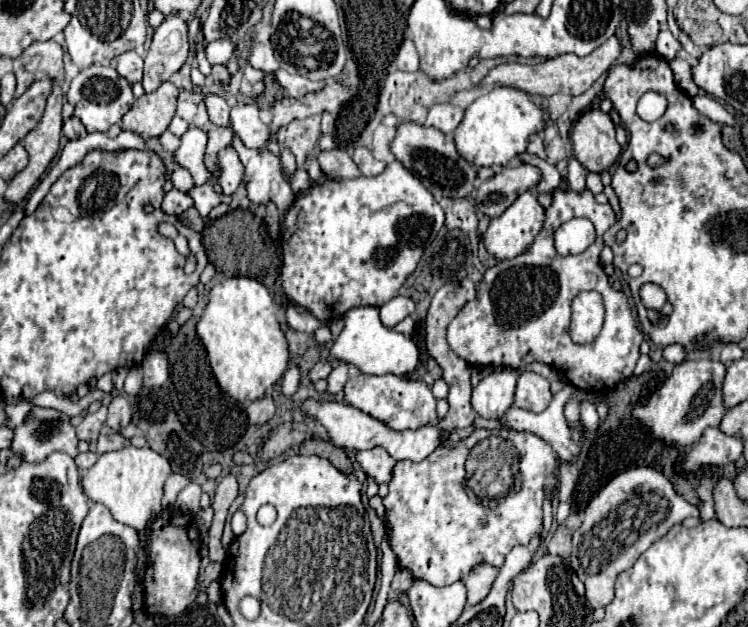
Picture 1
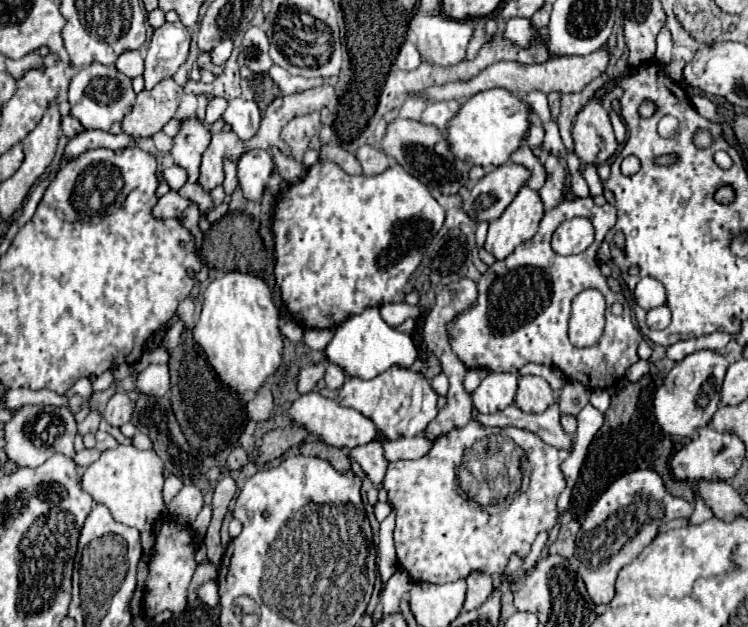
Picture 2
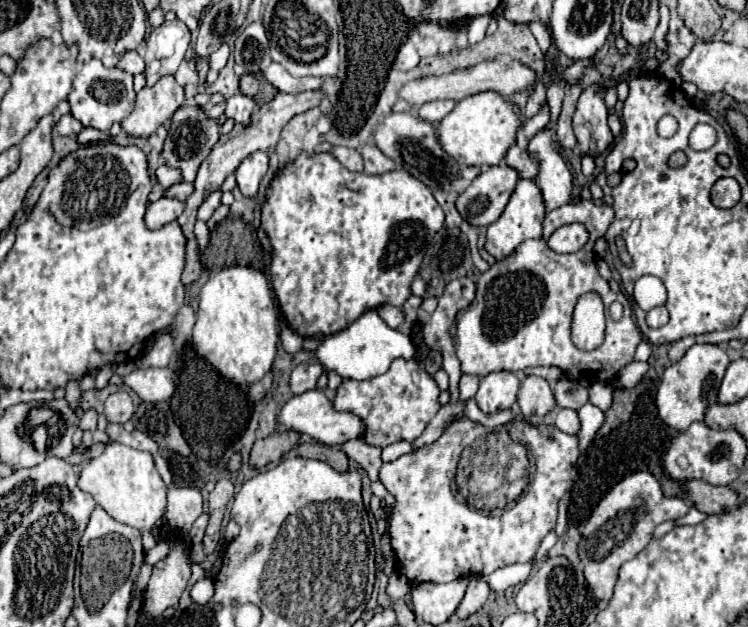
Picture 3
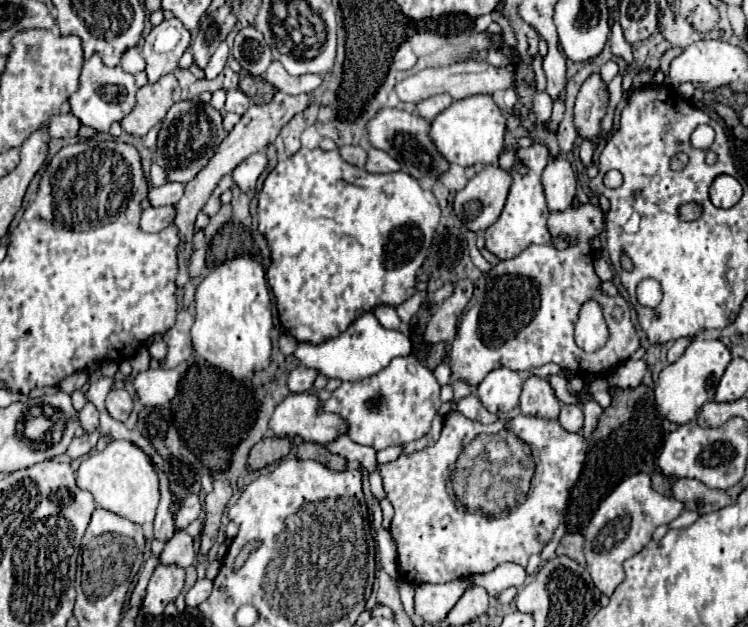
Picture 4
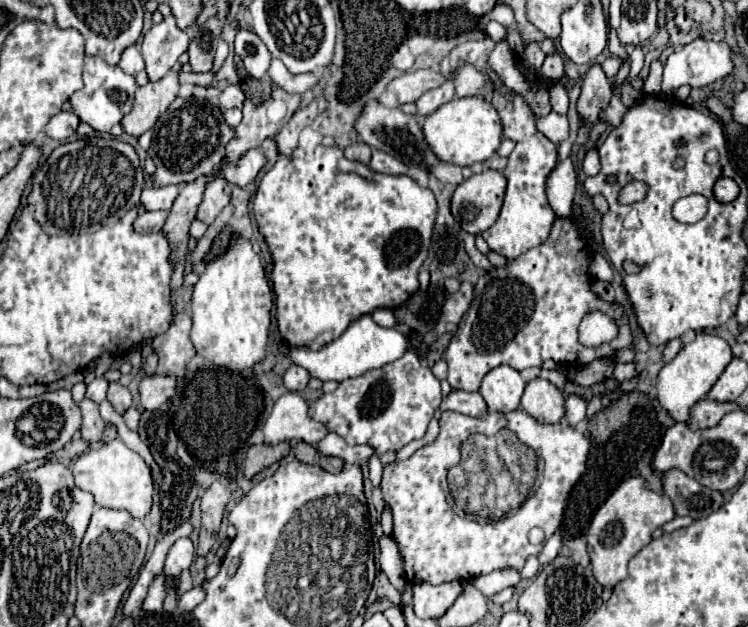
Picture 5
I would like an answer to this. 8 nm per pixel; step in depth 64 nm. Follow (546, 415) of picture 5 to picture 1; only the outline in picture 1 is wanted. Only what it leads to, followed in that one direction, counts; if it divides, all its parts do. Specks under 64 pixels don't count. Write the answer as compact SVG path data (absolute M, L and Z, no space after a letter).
M522 372L516 386L516 400L514 404L522 410L542 412L552 402L550 384L546 378L534 372Z

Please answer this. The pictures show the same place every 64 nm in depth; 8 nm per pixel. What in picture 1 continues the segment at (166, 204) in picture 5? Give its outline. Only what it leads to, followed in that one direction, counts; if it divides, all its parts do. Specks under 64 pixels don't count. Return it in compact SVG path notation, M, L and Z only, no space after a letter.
M206 182L206 184L202 184L202 186L192 186L192 188L188 190L188 194L192 196L194 206L196 206L196 210L200 212L202 218L206 218L208 212L210 212L214 206L218 206L220 202L226 202L226 204L230 202L230 196L216 194L210 182Z

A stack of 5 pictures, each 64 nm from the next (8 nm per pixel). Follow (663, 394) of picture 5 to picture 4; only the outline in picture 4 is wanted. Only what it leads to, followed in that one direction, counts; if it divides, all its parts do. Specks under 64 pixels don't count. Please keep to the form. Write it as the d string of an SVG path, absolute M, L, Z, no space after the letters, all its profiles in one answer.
M710 338L710 340L690 342L684 354L676 362L668 364L658 376L654 396L656 396L656 404L660 406L660 412L674 424L688 424L690 420L694 420L700 408L706 402L714 400L716 386L730 360L732 360L730 350L720 340Z

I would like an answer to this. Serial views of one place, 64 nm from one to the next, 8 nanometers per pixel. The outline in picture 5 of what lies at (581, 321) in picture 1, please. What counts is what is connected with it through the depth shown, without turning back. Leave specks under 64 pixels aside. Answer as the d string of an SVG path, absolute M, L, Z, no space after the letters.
M598 311L588 312L584 316L578 332L584 346L600 346L618 336L618 328L612 324L612 318Z

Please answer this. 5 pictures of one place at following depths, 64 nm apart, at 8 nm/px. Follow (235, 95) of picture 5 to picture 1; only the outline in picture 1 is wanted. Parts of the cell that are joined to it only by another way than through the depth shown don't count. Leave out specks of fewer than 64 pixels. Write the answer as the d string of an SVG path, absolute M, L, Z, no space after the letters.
M236 102L230 108L230 128L244 142L246 148L268 148L272 154L280 154L278 142L270 140L268 126L258 116L258 106Z

